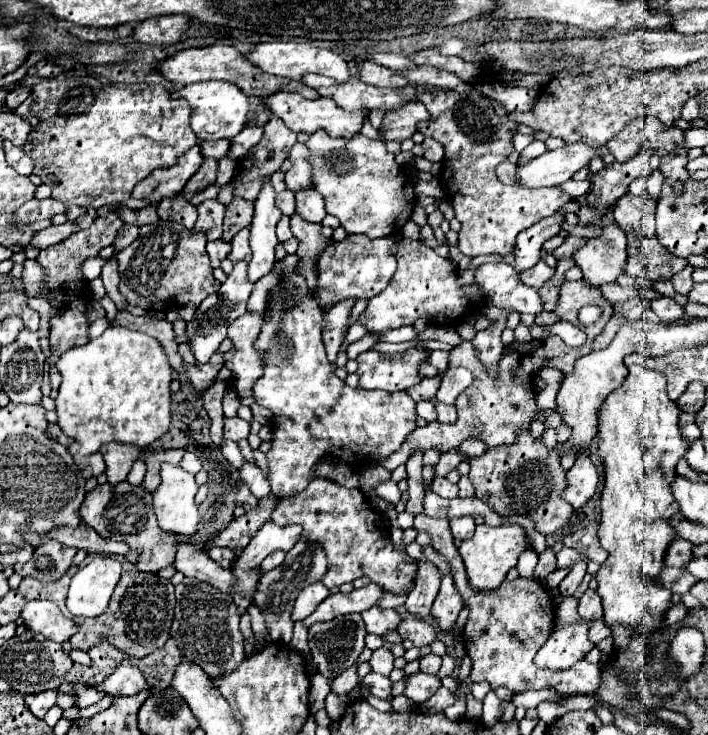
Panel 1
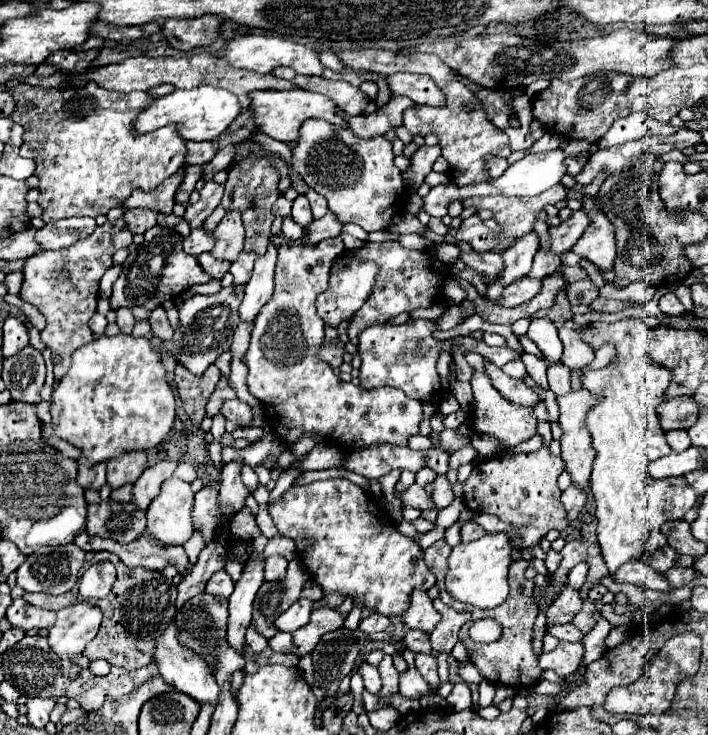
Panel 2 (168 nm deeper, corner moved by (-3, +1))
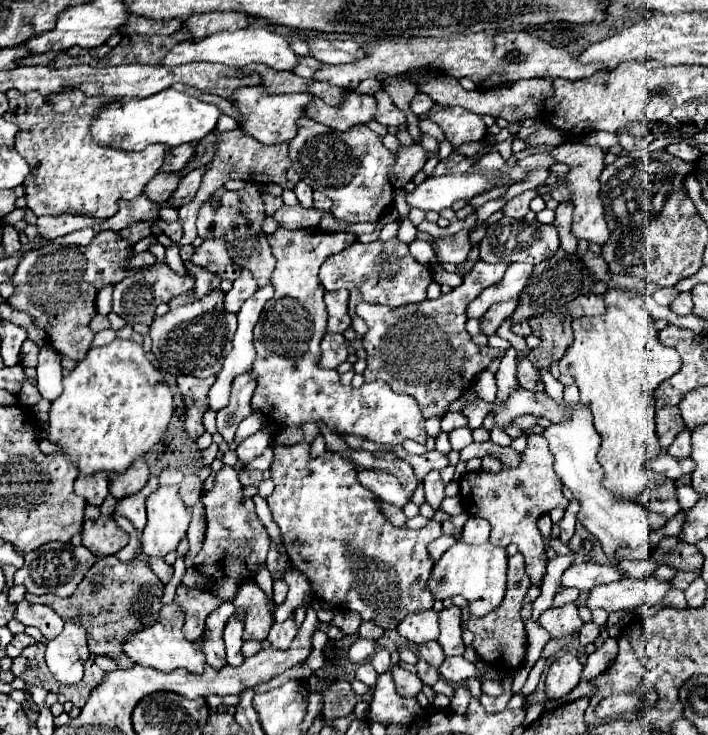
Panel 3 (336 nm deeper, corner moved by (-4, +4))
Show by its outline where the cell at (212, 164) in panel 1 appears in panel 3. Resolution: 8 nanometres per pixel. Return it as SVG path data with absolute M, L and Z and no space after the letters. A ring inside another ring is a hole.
M158 172L148 188L144 188L146 196L152 196L152 200L156 200L158 204L164 204L170 200L170 196L174 194L174 190L178 188L182 176L178 172Z

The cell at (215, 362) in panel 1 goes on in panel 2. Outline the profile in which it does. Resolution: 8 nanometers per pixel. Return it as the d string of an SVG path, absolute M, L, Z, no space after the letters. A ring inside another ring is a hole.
M183 365L175 367L175 385L183 403L185 413L193 421L193 425L201 425L205 419L205 405L215 391L217 383L221 379L221 373L215 365L211 365L203 375L193 375Z

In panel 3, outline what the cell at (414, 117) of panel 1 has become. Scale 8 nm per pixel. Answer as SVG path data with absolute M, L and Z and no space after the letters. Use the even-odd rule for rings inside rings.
M348 92L348 100L344 102L344 108L332 108L328 104L324 104L320 98L316 98L316 116L310 116L314 118L316 122L322 122L334 130L340 130L340 132L346 132L354 126L360 126L360 124L368 124L370 120L374 120L378 112L378 104L376 104L376 98L374 96L366 96L366 94L356 94L356 92Z

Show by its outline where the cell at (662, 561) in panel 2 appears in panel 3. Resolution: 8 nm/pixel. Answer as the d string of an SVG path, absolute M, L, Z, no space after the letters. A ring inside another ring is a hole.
M652 556L646 558L646 560L622 560L618 566L624 568L624 572L628 572L630 578L650 576L658 568L658 564L656 564L656 560Z

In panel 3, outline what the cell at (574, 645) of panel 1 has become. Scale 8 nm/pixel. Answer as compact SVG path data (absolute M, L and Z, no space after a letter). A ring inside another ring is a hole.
M572 652L562 654L550 664L548 676L546 676L546 694L550 700L564 698L580 680L582 664L578 662L578 656Z

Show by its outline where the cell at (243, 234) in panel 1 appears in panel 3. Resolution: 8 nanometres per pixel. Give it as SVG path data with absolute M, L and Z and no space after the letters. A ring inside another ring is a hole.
M242 268L240 276L234 280L232 290L226 294L224 300L224 308L228 308L228 312L238 312L240 306L248 300L248 296L252 296L252 292L256 292L258 284L254 274L248 268Z

